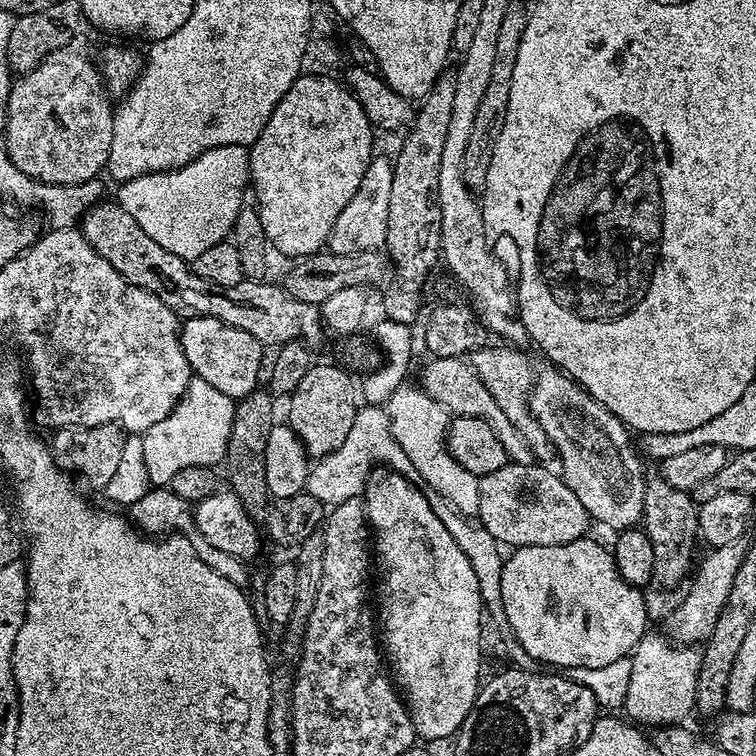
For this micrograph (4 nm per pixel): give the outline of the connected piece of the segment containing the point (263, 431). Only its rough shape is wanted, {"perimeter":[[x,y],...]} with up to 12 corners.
{"perimeter":[[274,398],[235,401],[222,461],[227,487],[263,522],[270,507],[266,438]]}

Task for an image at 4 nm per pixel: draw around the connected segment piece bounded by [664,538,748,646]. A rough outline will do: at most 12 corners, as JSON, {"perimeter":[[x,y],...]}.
{"perimeter":[[747,547],[711,549],[666,622],[669,640],[707,640]]}

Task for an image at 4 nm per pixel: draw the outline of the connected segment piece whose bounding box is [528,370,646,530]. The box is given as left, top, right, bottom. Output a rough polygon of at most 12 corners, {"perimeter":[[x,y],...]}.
{"perimeter":[[559,370],[528,408],[589,517],[641,523],[629,429]]}

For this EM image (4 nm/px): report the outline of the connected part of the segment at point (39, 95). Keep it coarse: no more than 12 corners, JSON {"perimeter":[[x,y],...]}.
{"perimeter":[[80,38],[13,79],[2,147],[42,183],[108,167],[114,100]]}

